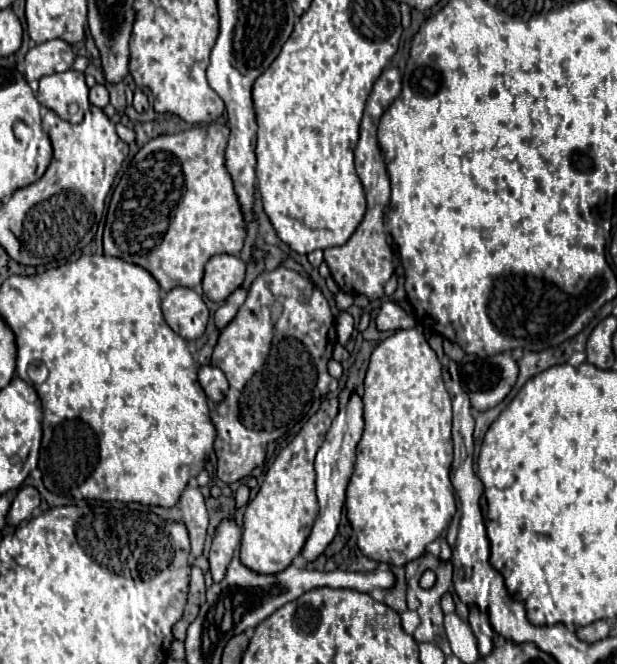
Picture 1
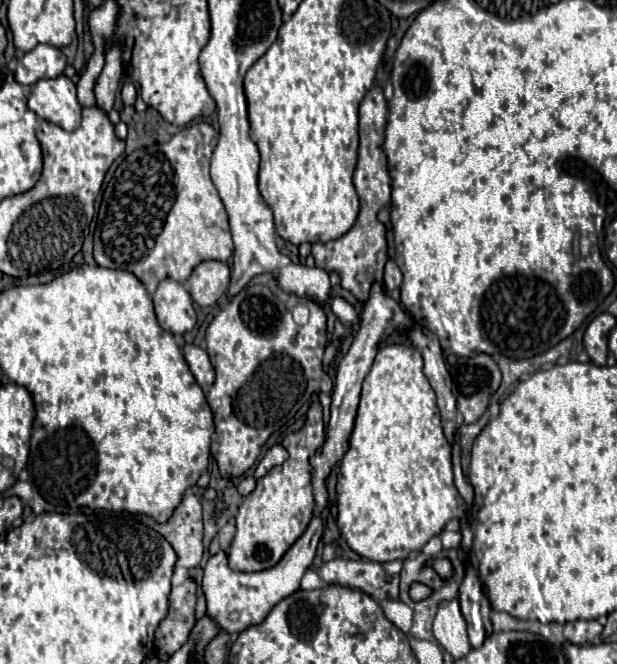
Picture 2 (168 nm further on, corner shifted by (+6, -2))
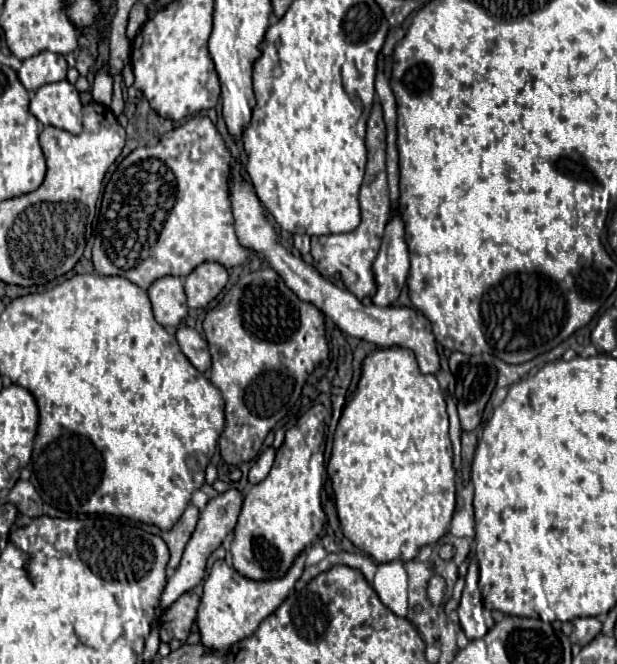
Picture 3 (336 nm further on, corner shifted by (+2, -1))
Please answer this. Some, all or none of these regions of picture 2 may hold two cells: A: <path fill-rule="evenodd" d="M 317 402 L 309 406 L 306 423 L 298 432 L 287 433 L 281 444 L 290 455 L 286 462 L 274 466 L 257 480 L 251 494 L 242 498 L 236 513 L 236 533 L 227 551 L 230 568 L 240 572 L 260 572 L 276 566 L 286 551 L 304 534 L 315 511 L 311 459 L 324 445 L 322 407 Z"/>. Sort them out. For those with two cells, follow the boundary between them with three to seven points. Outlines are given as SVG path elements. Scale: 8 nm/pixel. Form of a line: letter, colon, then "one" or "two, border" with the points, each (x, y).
A: one

